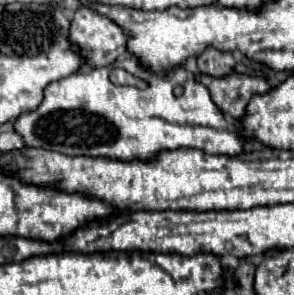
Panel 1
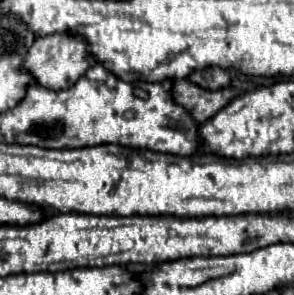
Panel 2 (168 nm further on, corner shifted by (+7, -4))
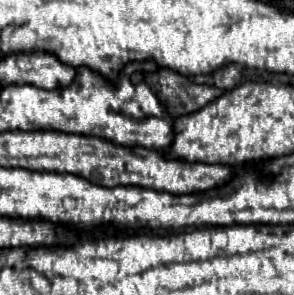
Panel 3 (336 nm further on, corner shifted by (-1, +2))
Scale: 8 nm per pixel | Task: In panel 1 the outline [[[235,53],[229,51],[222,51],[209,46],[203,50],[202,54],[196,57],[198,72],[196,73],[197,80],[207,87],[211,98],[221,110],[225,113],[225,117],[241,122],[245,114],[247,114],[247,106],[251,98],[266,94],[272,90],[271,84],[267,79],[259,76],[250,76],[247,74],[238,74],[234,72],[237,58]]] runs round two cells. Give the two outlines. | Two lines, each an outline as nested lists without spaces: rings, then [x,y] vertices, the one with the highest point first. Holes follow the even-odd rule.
[[[209,46],[196,57],[198,72],[216,76],[216,78],[228,76],[228,74],[234,72],[234,66],[238,61],[237,58],[233,60],[233,57],[236,57],[235,53],[217,50]]]
[[[197,72],[196,77],[207,87],[213,102],[223,110],[225,117],[238,122],[247,114],[251,98],[272,90],[271,84],[264,77],[236,72],[220,78]]]

